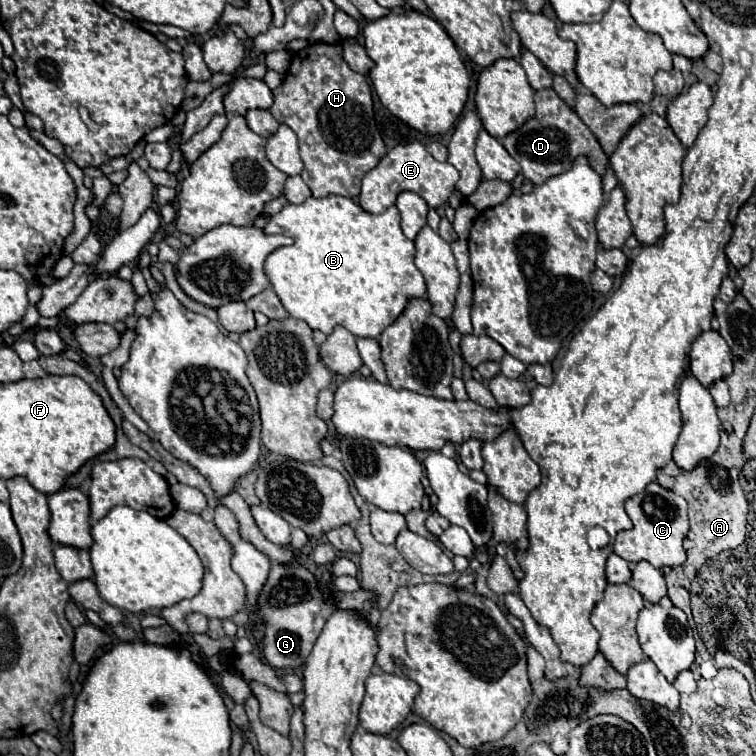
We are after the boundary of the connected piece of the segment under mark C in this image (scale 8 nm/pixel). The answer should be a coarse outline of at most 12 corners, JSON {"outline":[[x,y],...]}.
{"outline":[[659,483],[625,503],[615,553],[655,569],[685,563],[687,503]]}

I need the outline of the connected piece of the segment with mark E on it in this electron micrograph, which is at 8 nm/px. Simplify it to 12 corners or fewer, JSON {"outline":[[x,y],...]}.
{"outline":[[425,144],[393,147],[365,173],[359,205],[383,213],[401,191],[429,207],[451,197],[459,173]]}

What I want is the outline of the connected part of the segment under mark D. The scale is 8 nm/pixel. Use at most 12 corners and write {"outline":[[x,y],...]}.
{"outline":[[553,89],[535,91],[535,117],[503,137],[535,185],[579,155],[607,155]]}

